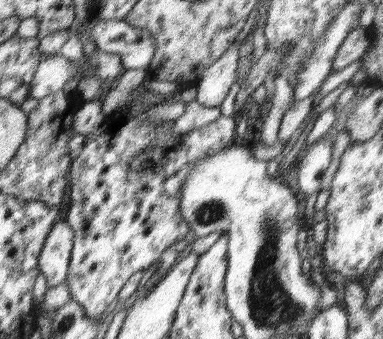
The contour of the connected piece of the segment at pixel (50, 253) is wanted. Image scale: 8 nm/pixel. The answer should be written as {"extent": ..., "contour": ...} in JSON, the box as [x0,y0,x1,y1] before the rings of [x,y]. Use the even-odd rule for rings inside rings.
{"extent":[37,218,73,288],"contour":[[[60,218],[52,225],[38,256],[37,266],[45,275],[48,288],[64,283],[72,248],[73,229]]]}

